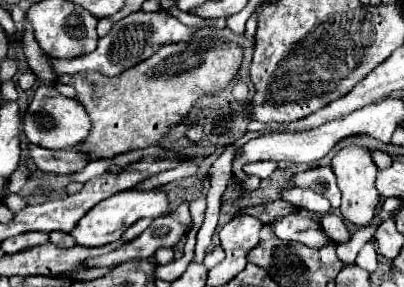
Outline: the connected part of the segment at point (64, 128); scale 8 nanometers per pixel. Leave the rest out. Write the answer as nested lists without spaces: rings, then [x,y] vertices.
[[[30,20],[24,22],[22,50],[28,66],[41,81],[35,92],[34,100],[24,116],[24,134],[26,134],[28,142],[42,146],[42,148],[48,148],[48,150],[66,150],[66,148],[74,148],[74,146],[82,144],[90,134],[90,116],[78,100],[66,98],[54,89],[55,83],[58,82],[58,75],[53,71],[46,54],[40,50],[40,46],[34,38],[34,30],[32,30]]]

